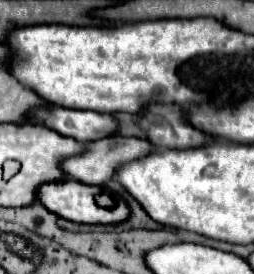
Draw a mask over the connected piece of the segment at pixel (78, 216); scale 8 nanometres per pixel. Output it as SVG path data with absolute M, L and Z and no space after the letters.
M77 180L49 182L39 188L39 202L57 216L79 224L119 224L129 218L129 206L117 198L115 208L99 208L95 194L103 192L101 186L89 186Z

